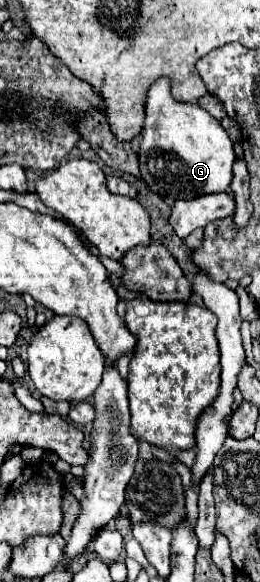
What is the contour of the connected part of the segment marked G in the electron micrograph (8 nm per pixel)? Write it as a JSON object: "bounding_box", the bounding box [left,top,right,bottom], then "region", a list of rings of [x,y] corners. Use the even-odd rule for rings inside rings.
{"bounding_box":[139,77,235,199],"region":[[[161,77],[155,85],[151,85],[147,95],[139,161],[143,181],[151,187],[151,191],[161,197],[193,199],[229,189],[235,153],[221,123],[197,103],[175,101],[169,93],[169,79]]]}

